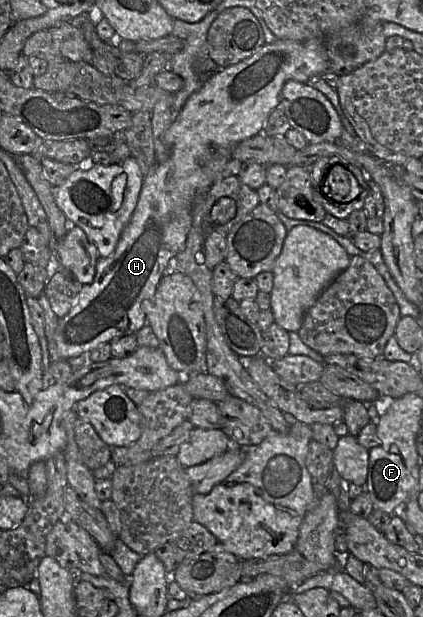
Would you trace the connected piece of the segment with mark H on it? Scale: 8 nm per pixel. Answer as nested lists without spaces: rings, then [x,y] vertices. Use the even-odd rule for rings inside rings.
[[[320,39],[302,42],[278,40],[272,44],[266,43],[254,55],[235,65],[217,69],[187,99],[164,134],[169,156],[165,161],[153,165],[144,177],[137,206],[114,252],[108,257],[99,258],[93,282],[82,286],[73,307],[59,318],[54,338],[48,341],[52,361],[88,353],[102,343],[136,334],[146,324],[142,302],[154,296],[161,279],[171,271],[177,254],[184,249],[192,225],[194,203],[218,180],[224,178],[223,171],[231,159],[232,148],[243,140],[263,133],[270,112],[280,104],[281,91],[288,80],[307,83],[313,76],[330,72],[328,66],[327,51]]]

